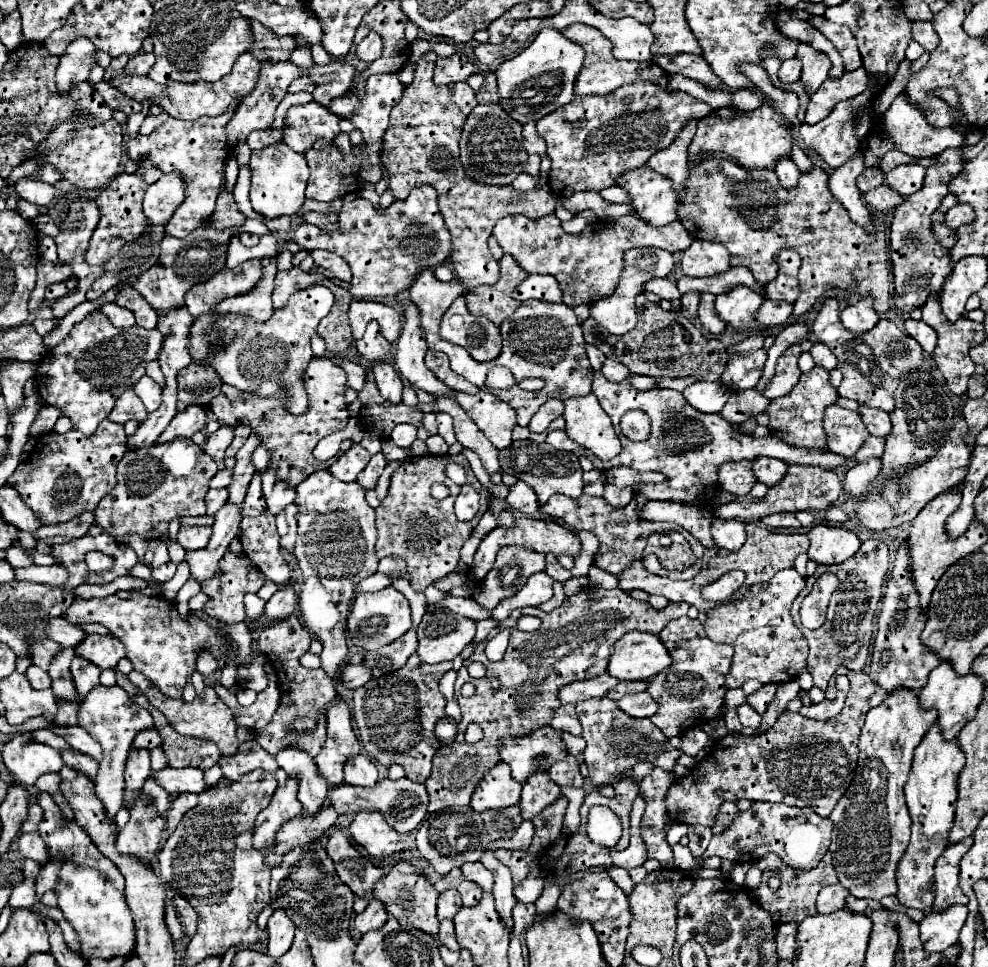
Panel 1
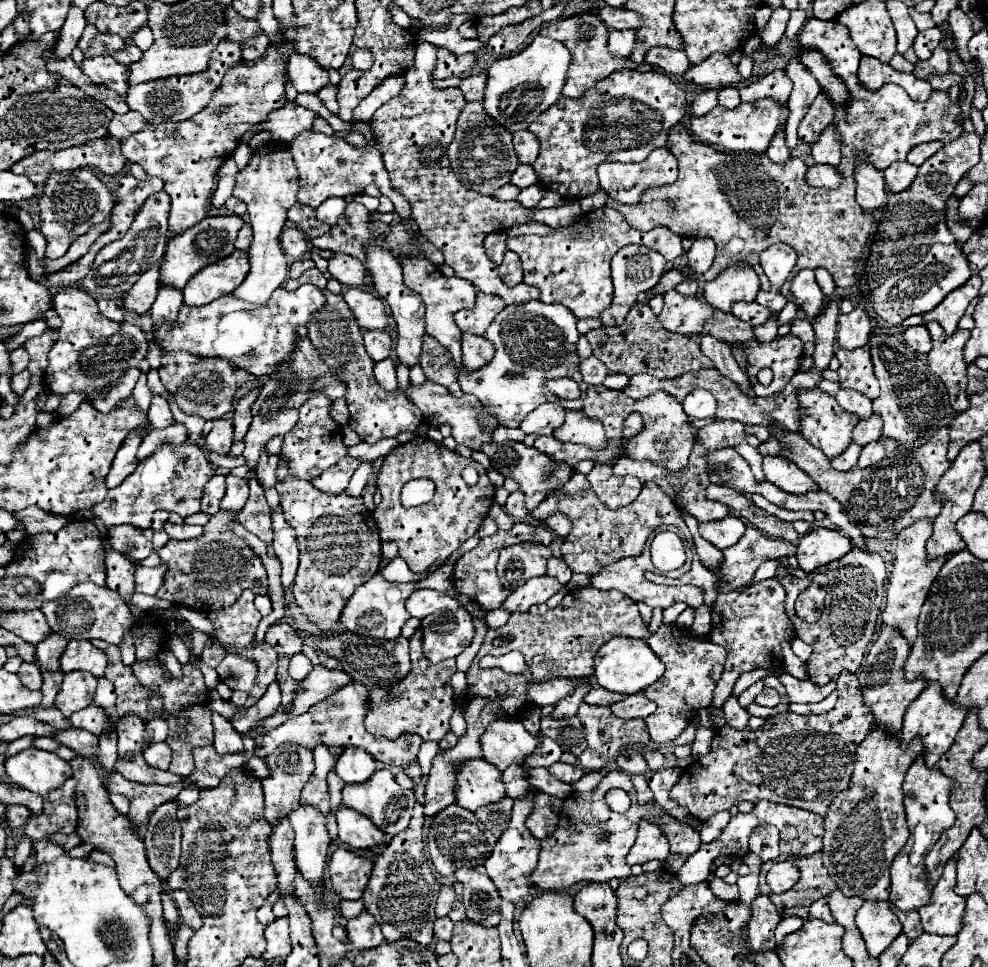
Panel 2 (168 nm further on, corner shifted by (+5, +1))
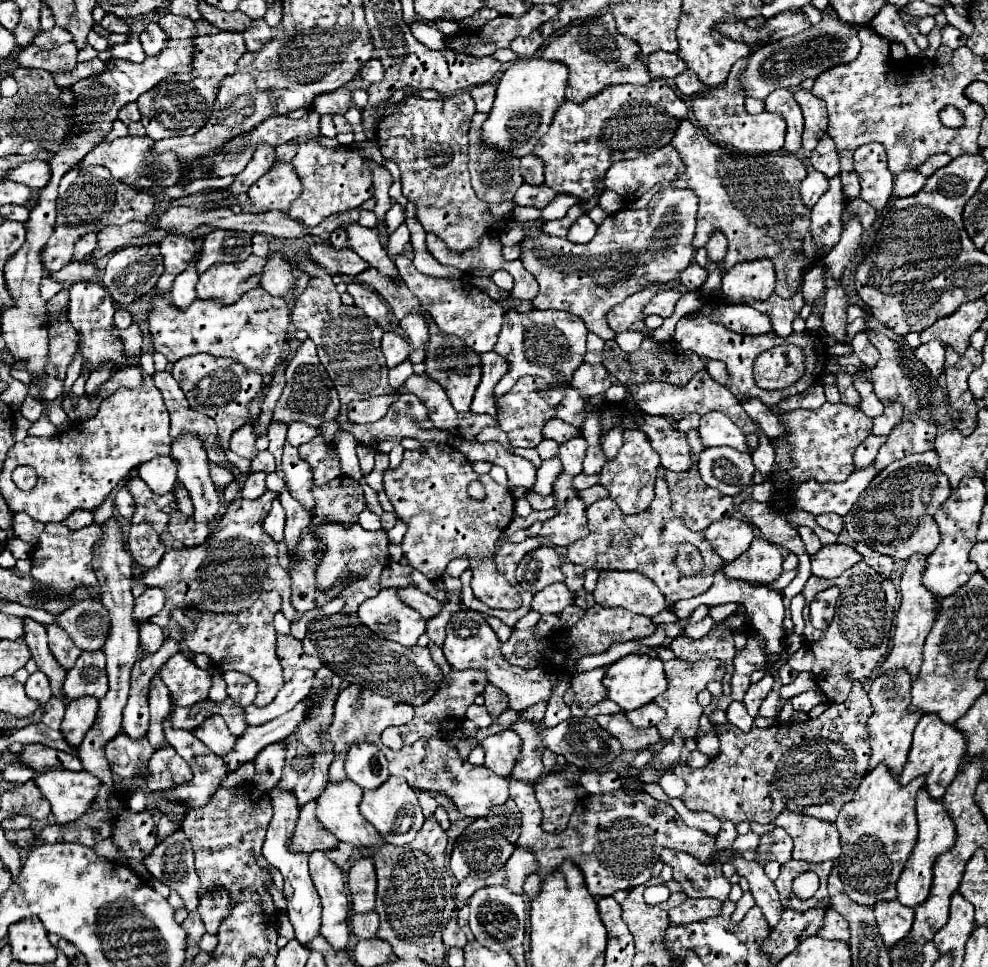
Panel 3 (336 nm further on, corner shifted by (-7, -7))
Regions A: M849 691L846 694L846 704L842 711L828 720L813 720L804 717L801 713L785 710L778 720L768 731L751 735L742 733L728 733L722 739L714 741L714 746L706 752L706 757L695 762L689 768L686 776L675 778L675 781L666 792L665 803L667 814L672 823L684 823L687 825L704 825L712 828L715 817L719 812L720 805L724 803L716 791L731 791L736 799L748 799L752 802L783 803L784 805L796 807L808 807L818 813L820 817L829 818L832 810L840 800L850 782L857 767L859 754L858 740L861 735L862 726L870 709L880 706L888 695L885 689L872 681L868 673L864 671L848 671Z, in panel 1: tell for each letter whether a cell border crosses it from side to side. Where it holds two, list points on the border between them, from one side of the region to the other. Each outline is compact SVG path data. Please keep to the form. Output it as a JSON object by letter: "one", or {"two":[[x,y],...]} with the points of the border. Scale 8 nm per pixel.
{"A":"one"}

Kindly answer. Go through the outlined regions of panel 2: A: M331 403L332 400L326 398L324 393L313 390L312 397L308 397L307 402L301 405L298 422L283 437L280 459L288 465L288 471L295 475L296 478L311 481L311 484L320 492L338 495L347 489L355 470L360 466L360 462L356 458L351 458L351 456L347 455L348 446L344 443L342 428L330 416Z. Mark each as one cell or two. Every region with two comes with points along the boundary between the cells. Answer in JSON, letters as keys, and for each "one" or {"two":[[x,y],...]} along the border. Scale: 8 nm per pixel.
{"A":{"two":[[346,455],[327,467],[309,480]]}}

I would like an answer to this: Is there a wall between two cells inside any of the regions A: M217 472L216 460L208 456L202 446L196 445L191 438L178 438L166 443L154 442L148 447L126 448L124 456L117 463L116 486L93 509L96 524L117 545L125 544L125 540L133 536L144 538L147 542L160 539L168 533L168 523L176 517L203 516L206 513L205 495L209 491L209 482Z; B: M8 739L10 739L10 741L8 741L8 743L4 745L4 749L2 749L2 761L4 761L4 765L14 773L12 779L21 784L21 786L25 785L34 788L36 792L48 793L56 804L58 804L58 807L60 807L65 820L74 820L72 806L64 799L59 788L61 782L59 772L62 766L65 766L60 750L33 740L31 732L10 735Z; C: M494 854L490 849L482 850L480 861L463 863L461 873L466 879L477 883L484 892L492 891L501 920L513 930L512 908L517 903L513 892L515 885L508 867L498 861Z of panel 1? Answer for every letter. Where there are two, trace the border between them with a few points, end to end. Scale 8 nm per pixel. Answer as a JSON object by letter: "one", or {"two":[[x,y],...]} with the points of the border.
{"A":"one","B":{"two":[[58,772],[44,772],[35,781],[34,787]]},"C":{"two":[[479,862],[491,873],[491,890]]}}

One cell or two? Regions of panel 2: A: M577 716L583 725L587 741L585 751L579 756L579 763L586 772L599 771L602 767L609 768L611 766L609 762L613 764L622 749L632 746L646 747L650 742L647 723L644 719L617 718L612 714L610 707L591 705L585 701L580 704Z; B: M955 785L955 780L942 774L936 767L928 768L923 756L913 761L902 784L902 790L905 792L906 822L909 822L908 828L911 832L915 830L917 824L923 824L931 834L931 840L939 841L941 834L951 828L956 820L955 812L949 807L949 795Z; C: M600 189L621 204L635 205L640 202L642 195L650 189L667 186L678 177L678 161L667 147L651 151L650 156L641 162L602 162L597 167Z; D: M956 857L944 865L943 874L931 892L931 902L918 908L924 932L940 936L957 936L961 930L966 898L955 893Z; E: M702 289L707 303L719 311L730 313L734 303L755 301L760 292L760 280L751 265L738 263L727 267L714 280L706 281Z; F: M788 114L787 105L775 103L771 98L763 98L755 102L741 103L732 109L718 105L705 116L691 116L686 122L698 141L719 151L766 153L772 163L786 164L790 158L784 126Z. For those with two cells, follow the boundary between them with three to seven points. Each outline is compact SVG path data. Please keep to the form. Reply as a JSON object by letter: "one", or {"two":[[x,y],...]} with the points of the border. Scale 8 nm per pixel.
{"A":"one","B":"one","C":"one","D":"one","E":"one","F":{"two":[[783,124],[774,133],[766,152]]}}

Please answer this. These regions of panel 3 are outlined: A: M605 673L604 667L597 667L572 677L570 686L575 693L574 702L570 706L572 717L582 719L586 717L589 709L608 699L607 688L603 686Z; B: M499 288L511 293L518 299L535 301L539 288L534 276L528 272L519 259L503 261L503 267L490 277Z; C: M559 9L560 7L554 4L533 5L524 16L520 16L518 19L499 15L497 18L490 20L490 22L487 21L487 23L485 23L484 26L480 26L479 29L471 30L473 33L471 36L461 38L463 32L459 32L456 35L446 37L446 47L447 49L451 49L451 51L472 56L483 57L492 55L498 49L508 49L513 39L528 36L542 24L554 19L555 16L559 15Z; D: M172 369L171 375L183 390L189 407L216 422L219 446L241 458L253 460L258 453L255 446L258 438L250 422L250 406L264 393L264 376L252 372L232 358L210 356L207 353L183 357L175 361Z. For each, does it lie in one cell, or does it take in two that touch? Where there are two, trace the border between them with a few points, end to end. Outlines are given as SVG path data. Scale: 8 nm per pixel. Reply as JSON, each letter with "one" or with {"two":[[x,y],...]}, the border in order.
{"A":"one","B":{"two":[[501,269],[504,269],[512,277],[513,283],[510,292]]},"C":"one","D":{"two":[[249,422],[243,424],[229,437],[228,448]]}}

